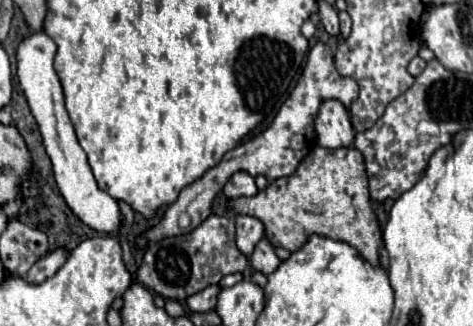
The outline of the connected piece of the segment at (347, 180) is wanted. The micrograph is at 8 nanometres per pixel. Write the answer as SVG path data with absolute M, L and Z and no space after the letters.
M315 147L297 167L297 171L289 177L281 177L271 181L263 191L259 191L253 197L237 197L229 199L229 207L239 215L251 215L257 217L265 227L265 237L271 241L273 247L281 245L289 251L297 251L309 235L317 233L323 237L331 237L337 241L345 241L351 247L355 247L371 265L379 265L379 243L381 243L381 227L377 223L377 217L371 209L369 201L369 183L365 173L365 161L363 155L355 147L347 149L325 149Z

